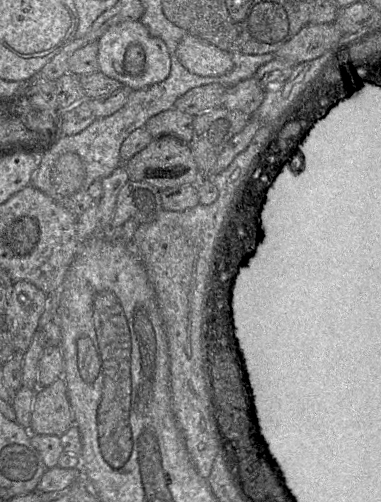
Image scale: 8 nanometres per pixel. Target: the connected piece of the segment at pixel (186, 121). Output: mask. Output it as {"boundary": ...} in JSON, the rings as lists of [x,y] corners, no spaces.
{"boundary":[[[172,108],[150,118],[144,128],[153,138],[176,136],[189,144],[193,138],[194,118],[193,115]]]}

